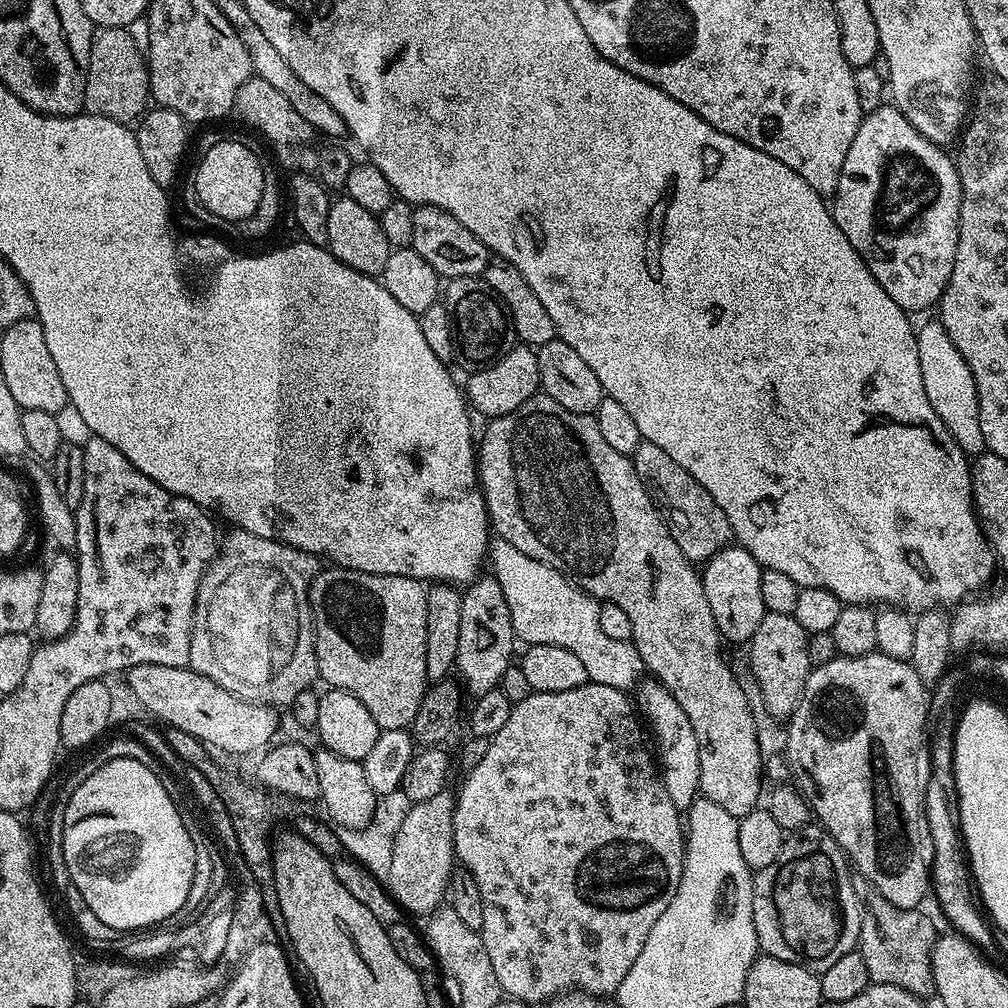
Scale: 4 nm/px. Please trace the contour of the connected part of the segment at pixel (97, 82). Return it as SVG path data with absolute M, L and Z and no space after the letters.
M97 27L93 31L83 107L89 116L110 118L125 126L139 121L150 104L148 62L130 33L128 28Z

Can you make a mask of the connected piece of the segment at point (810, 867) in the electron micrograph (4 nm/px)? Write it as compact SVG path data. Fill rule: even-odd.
M812 827L785 835L778 858L755 873L752 917L756 943L763 955L819 974L857 947L861 911L844 851L823 827Z

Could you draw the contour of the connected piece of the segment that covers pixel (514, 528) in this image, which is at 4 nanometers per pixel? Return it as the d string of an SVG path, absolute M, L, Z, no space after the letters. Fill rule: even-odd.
M543 394L530 397L525 404L518 406L518 410L510 414L491 417L485 424L488 425L484 428L484 437L481 440L479 437L478 440L478 483L484 494L484 505L488 508L488 519L495 535L499 539L510 542L510 546L518 546L522 554L551 568L559 568L577 588L587 592L589 596L599 598L601 601L609 600L622 606L622 610L626 610L630 622L634 622L631 643L635 644L645 669L668 688L670 694L674 694L678 706L682 706L682 710L686 710L686 718L690 718L690 726L700 743L700 792L703 799L722 806L722 810L737 818L753 811L761 803L762 756L760 760L760 736L756 733L756 720L752 717L748 696L744 693L743 686L736 681L731 666L724 661L724 656L720 653L722 637L716 628L714 614L710 614L710 602L706 602L706 590L701 573L685 558L682 550L678 550L678 542L670 538L670 530L664 525L660 511L653 504L650 494L644 488L644 483L638 478L631 459L618 454L618 450L613 450L607 444L606 438L602 438L602 430L598 430L595 415L574 414L563 406L558 406L554 398Z

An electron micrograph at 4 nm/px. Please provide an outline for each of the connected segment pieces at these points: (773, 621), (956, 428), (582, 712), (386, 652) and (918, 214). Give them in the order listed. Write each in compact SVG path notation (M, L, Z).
M765 611L758 630L754 630L750 641L752 648L752 676L760 687L760 700L772 716L787 718L798 706L802 690L812 671L812 663L806 654L809 633L798 626L792 614L774 614Z
M932 318L929 324L916 328L916 345L918 346L918 362L922 366L922 382L926 390L926 398L930 398L930 406L934 406L934 414L942 418L948 435L969 457L975 458L985 451L982 438L982 426L978 422L978 394L974 374L970 374L970 366L958 354L954 342L950 342L950 334L946 334L944 325L939 319Z
M589 682L589 683L586 683L586 684L583 684L583 685L582 685L582 686L578 686L578 687L577 687L577 688L575 688L575 689L574 689L574 690L566 690L566 693L567 693L567 694L568 694L568 724L560 724L560 736L532 736L532 760L536 760L536 792L520 792L520 776L492 776L492 780L496 780L496 784L488 784L488 788L496 788L496 796L484 796L484 780L488 780L488 776L474 776L474 775L472 775L472 774L471 774L471 772L468 772L468 773L467 773L467 775L465 775L465 776L464 776L464 777L463 777L463 780L464 780L464 785L462 785L462 786L461 786L461 788L460 788L460 792L459 792L459 790L458 790L458 791L457 791L457 792L456 792L456 793L455 793L455 798L456 798L456 811L455 811L455 812L454 812L454 814L453 814L453 832L452 832L452 844L453 844L453 850L454 850L454 852L455 852L455 859L456 859L456 860L457 860L457 861L459 861L459 863L460 863L460 864L461 864L461 862L462 862L462 863L464 863L464 864L462 864L462 868L463 868L463 871L466 871L466 872L468 872L468 873L469 873L469 875L471 875L471 876L472 876L472 878L473 878L473 880L474 880L474 882L476 882L476 883L477 883L477 886L478 886L478 890L480 890L480 891L481 891L481 898L482 898L482 910L483 910L483 911L484 911L484 912L485 912L485 921L484 921L484 922L482 922L482 926L481 926L481 928L480 928L480 930L479 930L479 933L480 933L480 937L481 937L481 938L483 938L483 940L484 940L484 945L485 945L485 946L486 946L486 954L490 954L490 966L494 966L494 974L495 974L495 975L496 975L496 977L497 977L497 978L498 978L498 982L499 982L499 983L500 983L500 990L501 990L501 993L504 993L504 994L507 994L507 995L508 995L508 996L509 996L509 997L511 997L511 999L513 999L513 1000L523 1000L523 1001L524 1001L524 1003L525 1003L525 1005L528 1005L528 1006L532 1006L532 1004L540 1004L540 1003L542 1003L542 1002L543 1002L543 1000L545 1000L545 1002L548 1002L548 1001L551 1001L551 1000L552 1000L552 999L553 999L553 998L555 998L555 997L557 997L557 996L559 996L559 995L561 995L561 994L567 994L567 993L569 993L569 992L571 992L571 991L573 991L573 990L579 990L579 991L581 991L581 992L586 992L586 993L589 993L589 994L612 994L612 993L615 993L615 991L616 991L616 989L617 989L617 988L619 988L619 987L620 987L620 983L621 983L621 982L622 982L622 978L626 978L626 974L627 974L627 973L628 973L628 971L629 971L629 970L630 970L630 966L634 966L634 962L635 962L635 961L636 961L636 959L637 959L637 958L638 958L638 954L639 954L639 953L640 953L640 951L641 951L641 950L642 950L642 946L646 946L646 938L647 938L647 937L648 937L648 935L649 935L649 934L650 934L650 930L654 930L654 922L658 922L658 918L662 918L662 914L663 914L663 913L664 913L664 911L665 911L665 910L666 910L666 906L670 906L670 902L671 902L671 901L672 901L672 894L673 894L673 892L676 892L676 891L677 891L677 890L678 890L678 882L679 882L679 881L680 881L680 875L681 875L681 874L682 874L682 870L683 870L683 869L684 869L684 849L685 849L685 847L686 847L686 832L685 832L685 829L684 829L684 828L683 828L683 827L682 827L682 812L681 812L681 809L678 809L678 808L676 808L676 807L675 807L675 806L674 806L674 802L670 802L670 794L666 794L666 786L665 786L665 785L664 785L664 782L663 782L663 779L662 779L662 776L661 776L661 773L660 773L660 772L659 772L659 771L658 771L658 764L657 764L657 761L656 761L656 760L655 760L655 759L654 759L654 756L653 756L653 753L652 753L652 752L651 752L651 751L650 751L650 748L649 748L649 752L650 752L650 753L648 753L648 748L647 748L647 746L646 746L646 745L644 745L644 732L643 732L643 730L642 730L642 729L640 729L640 724L641 724L641 721L640 721L640 720L639 720L639 719L638 719L638 716L637 716L637 713L636 713L636 712L635 712L635 711L634 711L634 704L631 704L631 702L630 702L630 701L628 701L628 700L627 700L627 698L626 698L626 697L624 697L624 696L627 696L627 695L625 695L625 693L624 693L624 692L623 692L623 691L621 691L621 689L619 689L619 688L615 688L615 687L614 687L614 686L602 686L602 685L601 685L601 684L593 684L593 683L591 683L591 682Z
M328 566L328 569L317 571L312 580L312 585L308 588L306 602L312 607L312 622L316 634L316 671L319 679L325 680L328 686L333 689L349 692L366 710L370 710L370 718L385 732L407 729L415 714L418 713L419 706L424 700L426 689L430 681L426 674L426 602L428 601L428 588L421 581L412 576L383 576L373 572L356 572L353 568L342 568L339 566Z
M885 106L867 113L858 126L858 134L854 134L854 142L850 142L850 154L846 154L846 162L842 162L842 174L838 178L838 190L830 204L832 217L836 225L846 234L850 246L858 250L858 254L866 262L870 274L894 298L894 302L909 314L920 312L937 303L945 286L948 285L950 270L954 270L954 254L958 250L958 218L960 217L960 174L957 165L947 156L945 149L939 144L930 142L925 138L895 106Z

